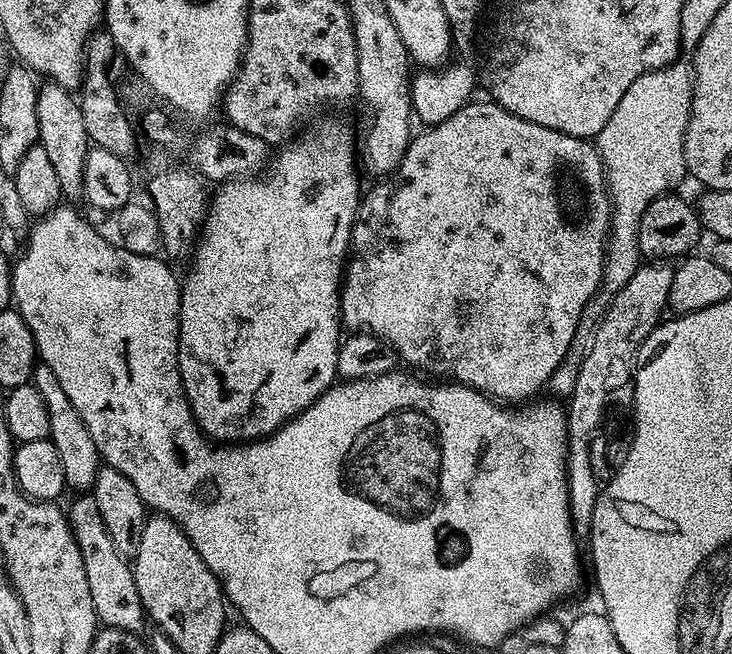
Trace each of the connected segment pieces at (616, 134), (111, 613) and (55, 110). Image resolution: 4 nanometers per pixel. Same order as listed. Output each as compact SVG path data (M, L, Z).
M683 62L668 64L653 72L639 76L622 94L622 102L614 106L614 114L610 114L610 122L594 138L600 161L604 167L604 179L608 182L608 191L612 197L612 227L608 233L608 246L604 262L604 284L609 293L615 292L642 267L642 257L638 246L638 226L642 222L642 214L646 214L646 206L654 202L654 198L671 193L686 180L688 167L684 161L684 135L690 118L692 105L692 73L689 65Z
M90 494L75 497L72 505L67 505L68 521L72 527L74 538L78 542L78 550L82 550L82 562L86 566L86 583L90 585L90 599L94 601L97 621L106 628L121 628L127 632L143 633L146 625L146 613L142 606L142 598L138 594L138 586L134 582L132 565L120 555L114 542L110 542L110 534L106 534L106 522L102 522L102 513L98 511L98 502Z
M51 82L41 83L37 90L37 130L39 144L50 158L54 171L58 174L58 186L65 197L80 200L84 194L84 171L86 154L90 141L86 125L82 123L79 99L69 89Z

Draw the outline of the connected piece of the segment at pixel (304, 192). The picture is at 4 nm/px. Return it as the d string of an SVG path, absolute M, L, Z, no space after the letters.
M324 124L324 125L322 125L322 126L321 126L321 128L320 128L320 129L318 129L318 130L317 130L317 132L316 132L316 133L314 133L314 134L313 134L313 136L304 136L304 137L302 137L302 138L301 138L301 140L299 140L299 138L296 138L296 139L293 139L293 140L292 140L292 141L291 141L291 142L288 142L288 143L285 143L285 144L284 144L284 145L283 145L283 147L281 147L281 148L280 148L280 149L279 149L279 151L277 151L277 152L280 152L280 153L278 153L278 154L277 154L277 156L276 156L276 153L275 153L275 156L274 156L274 159L273 159L273 160L272 160L272 161L271 161L271 164L270 164L270 167L269 167L269 168L268 168L268 169L267 169L267 171L265 171L265 172L264 172L264 173L263 173L263 176L262 176L262 178L241 178L241 179L238 179L238 180L225 180L225 181L223 181L223 183L221 183L221 184L220 184L220 185L219 185L219 187L217 187L217 188L220 188L220 189L218 189L218 190L217 190L217 192L216 192L216 193L214 193L214 194L213 194L213 196L212 196L212 193L211 193L211 196L210 196L210 203L209 203L209 204L208 204L208 205L207 205L207 208L206 208L206 211L205 211L205 214L204 214L204 219L203 219L203 221L202 221L202 227L201 227L201 229L200 229L200 231L199 231L199 233L198 233L198 239L197 239L197 240L196 240L196 241L195 241L195 244L194 244L194 251L193 251L193 252L192 252L192 253L191 253L191 256L192 256L192 255L193 255L193 256L192 256L192 265L190 265L190 266L189 266L189 268L188 268L188 277L186 277L186 278L185 278L185 277L183 277L183 280L182 280L182 287L181 287L181 289L180 289L180 306L179 306L179 309L178 309L178 339L179 339L179 341L180 341L180 353L179 353L179 354L178 354L178 370L179 370L179 371L180 371L180 377L181 377L181 378L182 378L182 386L183 386L183 387L184 387L184 396L185 396L185 398L187 398L187 399L188 399L188 405L189 405L189 406L190 406L190 410L191 410L191 411L192 411L192 419L193 419L193 420L195 420L195 421L196 421L196 427L197 427L197 428L199 428L199 429L200 429L200 431L201 431L201 432L203 432L203 433L204 433L204 435L205 435L205 437L207 437L207 439L208 439L208 440L209 440L209 441L212 441L212 442L251 442L251 441L254 441L254 440L263 440L263 439L264 439L264 437L266 437L266 436L270 436L270 435L272 435L272 433L274 433L274 432L277 432L277 430L278 430L278 429L279 429L279 428L280 428L280 427L281 427L281 426L283 426L283 424L285 424L285 422L287 422L287 421L288 421L288 420L292 420L292 419L293 419L293 418L294 418L294 417L296 417L296 415L297 415L297 414L298 414L298 413L299 413L299 412L301 412L301 411L302 411L302 410L306 410L306 409L307 409L307 408L308 408L308 407L309 407L309 406L310 406L310 405L311 405L311 404L313 404L313 402L314 402L314 401L315 401L315 400L316 400L316 399L317 399L317 398L318 398L318 397L320 397L320 396L321 396L321 395L322 395L322 394L323 394L323 392L324 392L324 391L325 391L325 390L327 390L327 389L328 389L328 388L330 388L330 387L332 387L332 385L333 385L333 383L334 383L334 381L335 381L335 380L336 380L336 379L337 379L337 374L336 374L336 367L337 367L337 366L338 366L338 350L339 350L339 349L340 349L340 342L341 342L341 339L342 339L342 321L341 321L341 318L340 318L340 285L341 285L341 283L342 283L342 281L343 281L343 278L344 278L344 270L345 270L345 267L346 267L346 261L347 261L347 259L348 259L348 257L349 257L349 255L350 255L350 245L351 245L351 243L352 243L352 223L354 223L354 221L355 221L355 220L356 220L356 210L357 210L357 208L359 208L359 207L360 207L360 202L361 202L361 199L362 199L362 187L361 187L361 188L360 188L360 176L361 176L361 173L360 173L360 172L359 172L359 171L358 171L358 148L357 148L357 145L356 145L356 144L355 144L355 143L354 143L354 136L353 136L353 140L352 140L352 132L351 132L351 130L350 130L350 129L348 129L348 128L343 128L343 126L342 126L342 125L340 125L340 124Z

